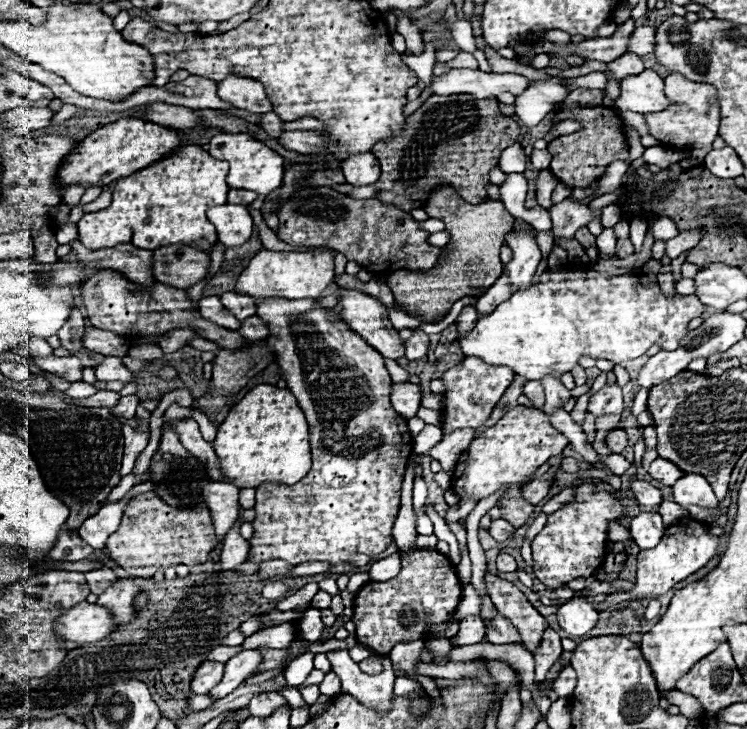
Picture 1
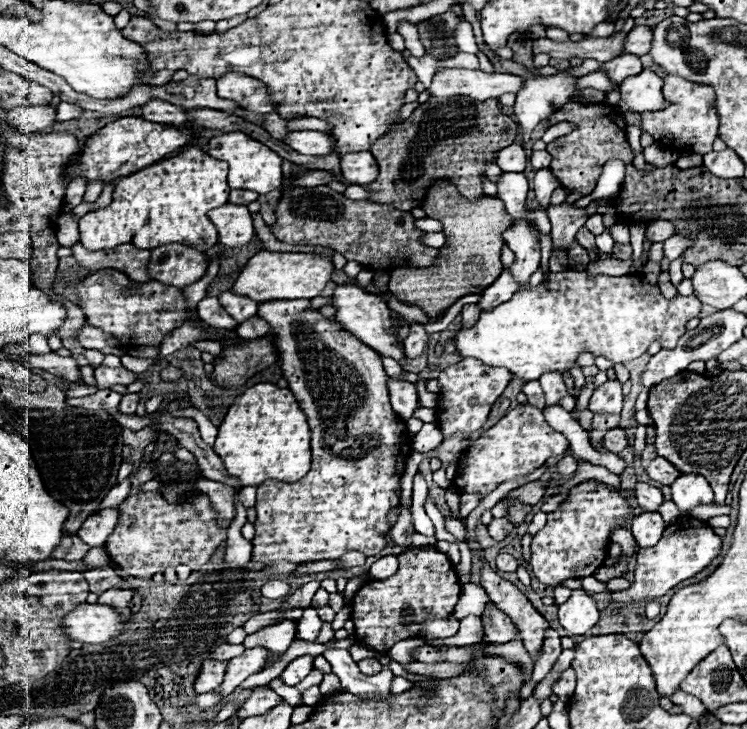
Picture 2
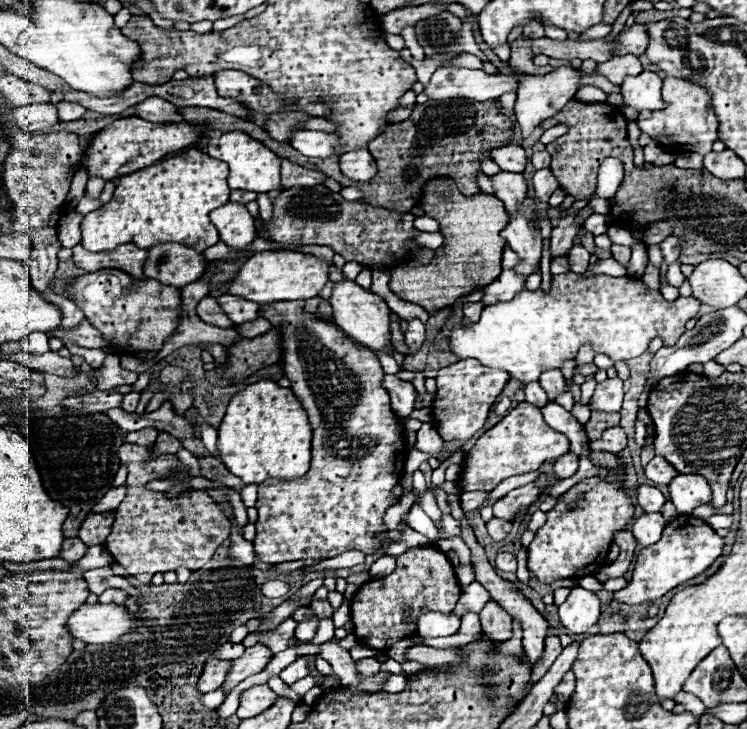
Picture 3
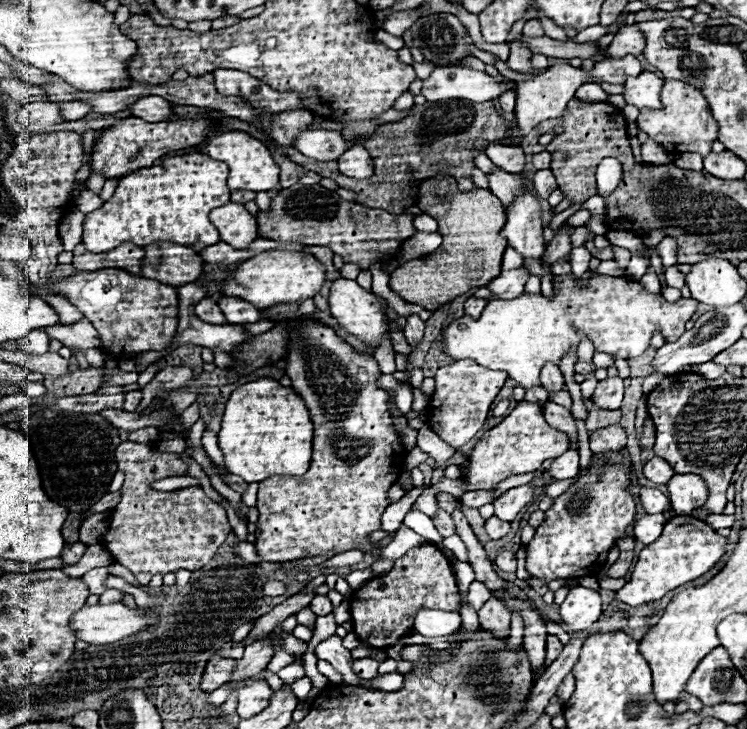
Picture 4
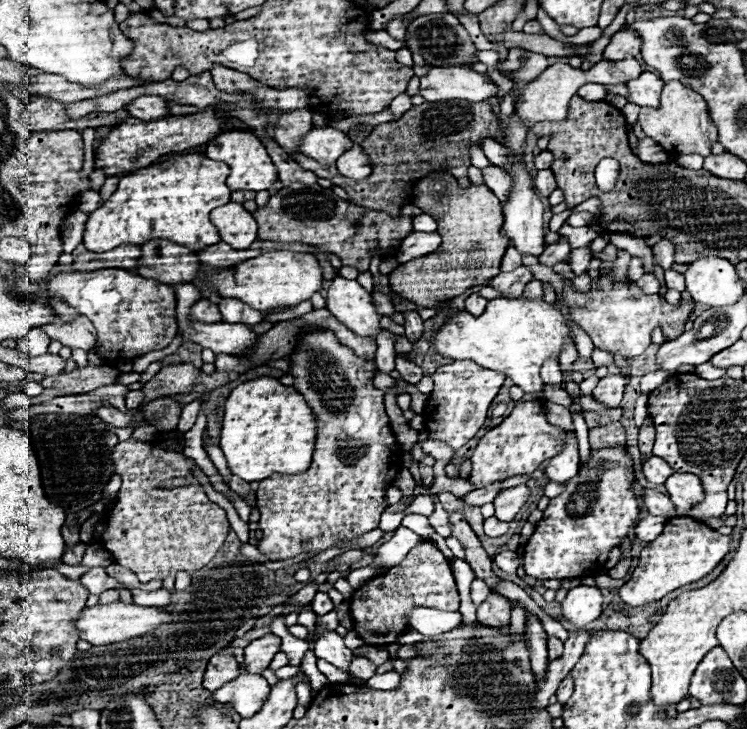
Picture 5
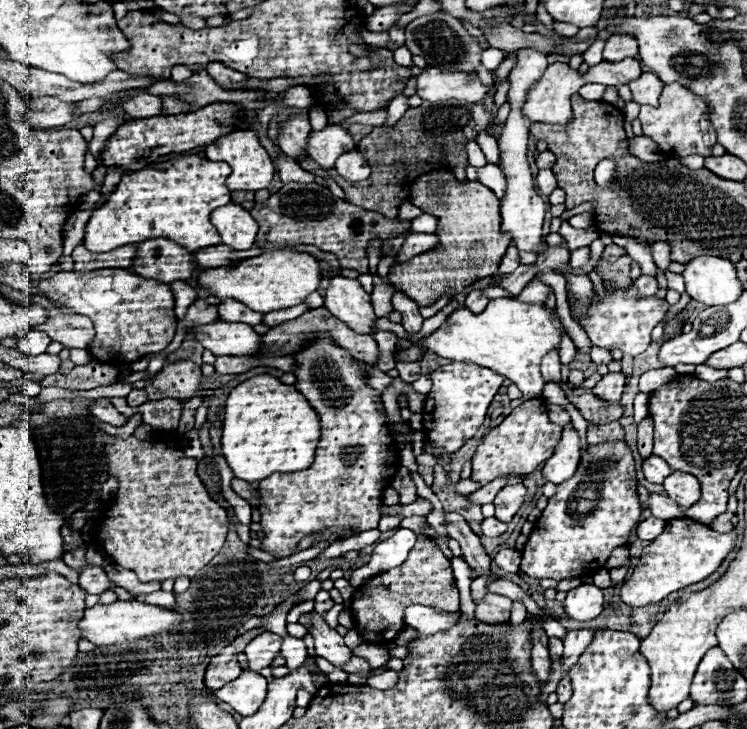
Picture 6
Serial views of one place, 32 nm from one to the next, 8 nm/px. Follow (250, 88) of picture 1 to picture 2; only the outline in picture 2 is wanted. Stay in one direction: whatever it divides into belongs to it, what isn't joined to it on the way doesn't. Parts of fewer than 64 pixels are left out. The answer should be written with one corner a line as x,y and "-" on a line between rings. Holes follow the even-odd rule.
228,72
218,80
218,96
258,114
268,114
276,110
270,94
266,92
266,86
260,80
242,76
238,72

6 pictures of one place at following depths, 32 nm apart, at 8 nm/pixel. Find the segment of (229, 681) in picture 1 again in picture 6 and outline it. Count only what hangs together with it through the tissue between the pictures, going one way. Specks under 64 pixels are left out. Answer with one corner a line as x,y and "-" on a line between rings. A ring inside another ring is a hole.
264,632
262,636
254,638
244,650
244,654
248,654
250,672
260,672
262,668
270,666
274,656
280,652
280,646
282,646
282,638
272,632

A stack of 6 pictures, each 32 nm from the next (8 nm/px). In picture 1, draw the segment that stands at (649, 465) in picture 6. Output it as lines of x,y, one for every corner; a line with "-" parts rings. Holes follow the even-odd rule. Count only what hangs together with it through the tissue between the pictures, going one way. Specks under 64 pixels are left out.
656,458
650,464
648,472
650,472
652,478
656,478
658,482
662,482
664,486
672,486
676,480
680,480
684,476
684,472
676,464
670,464
668,460
662,460
662,458

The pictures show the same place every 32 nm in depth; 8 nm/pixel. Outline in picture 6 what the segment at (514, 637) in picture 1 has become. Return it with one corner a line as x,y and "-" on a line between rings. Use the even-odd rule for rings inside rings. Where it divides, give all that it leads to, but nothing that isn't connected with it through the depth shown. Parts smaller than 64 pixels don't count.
486,594
482,602
476,604
476,620
484,624
506,624
510,620
512,600
500,594

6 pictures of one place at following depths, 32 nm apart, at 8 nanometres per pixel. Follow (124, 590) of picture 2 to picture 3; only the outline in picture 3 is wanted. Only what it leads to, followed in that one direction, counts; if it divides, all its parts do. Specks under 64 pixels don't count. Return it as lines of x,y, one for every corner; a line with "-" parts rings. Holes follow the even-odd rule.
108,588
106,592
102,592
100,594
100,598
98,598
98,602
106,602
106,604
126,604
126,598
128,598
130,594
128,592
124,592
124,590
118,590
118,588

